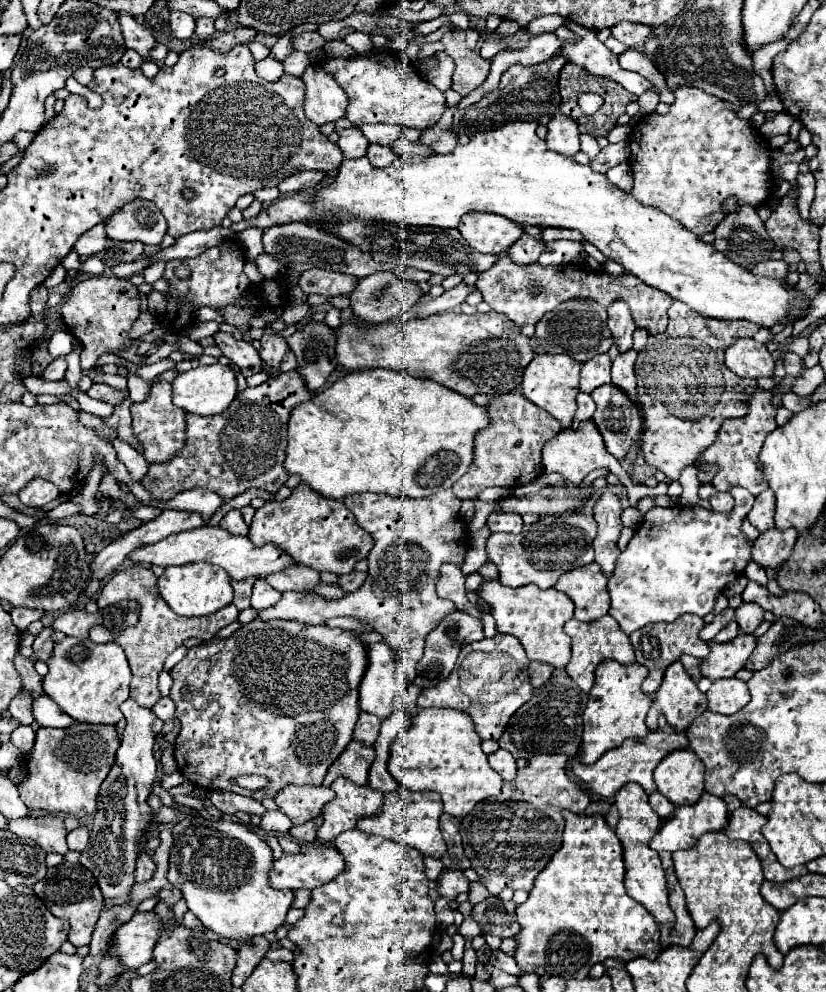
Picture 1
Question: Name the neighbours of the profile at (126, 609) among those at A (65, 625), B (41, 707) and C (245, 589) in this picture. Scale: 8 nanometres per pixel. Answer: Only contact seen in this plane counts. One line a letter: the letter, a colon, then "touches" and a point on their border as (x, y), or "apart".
A: touches (102, 616)
B: apart
C: apart

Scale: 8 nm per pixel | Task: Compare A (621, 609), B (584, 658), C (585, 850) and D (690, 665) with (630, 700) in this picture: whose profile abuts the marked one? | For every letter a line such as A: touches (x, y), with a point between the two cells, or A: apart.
A: apart
B: touches (603, 662)
C: apart
D: apart

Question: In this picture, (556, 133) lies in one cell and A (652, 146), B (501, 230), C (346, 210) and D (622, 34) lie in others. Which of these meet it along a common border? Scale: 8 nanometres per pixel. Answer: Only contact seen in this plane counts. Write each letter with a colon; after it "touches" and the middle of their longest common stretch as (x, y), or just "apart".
A: apart
B: apart
C: touches (555, 150)
D: apart

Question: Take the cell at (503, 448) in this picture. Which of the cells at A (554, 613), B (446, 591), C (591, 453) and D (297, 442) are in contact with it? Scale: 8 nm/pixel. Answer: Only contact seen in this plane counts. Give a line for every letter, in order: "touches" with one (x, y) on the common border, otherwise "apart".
A: apart
B: apart
C: touches (543, 446)
D: touches (472, 446)

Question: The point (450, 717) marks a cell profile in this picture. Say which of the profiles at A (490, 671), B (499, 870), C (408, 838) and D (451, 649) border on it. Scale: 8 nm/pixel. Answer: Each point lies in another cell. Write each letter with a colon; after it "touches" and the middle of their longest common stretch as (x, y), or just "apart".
A: touches (461, 711)
B: touches (484, 799)
C: touches (426, 790)
D: apart

